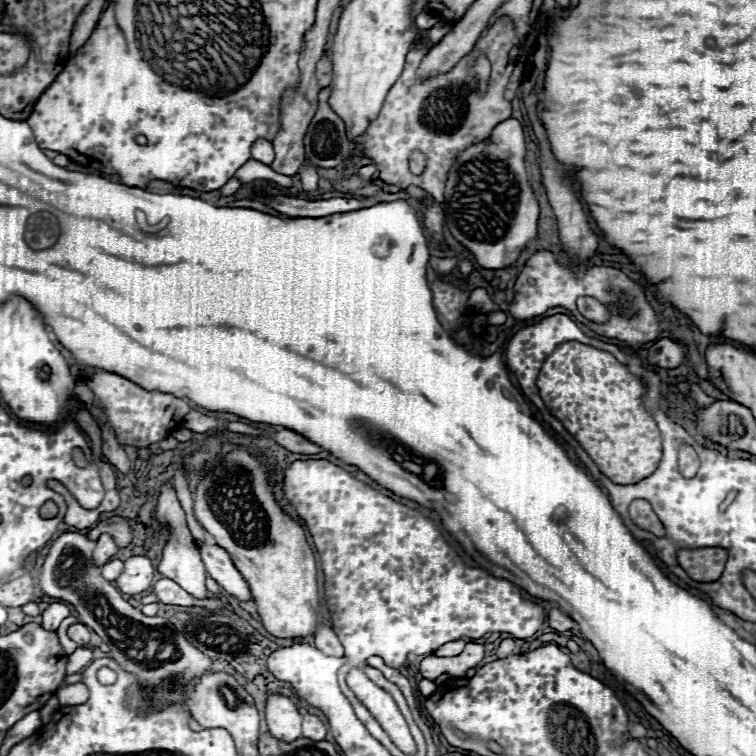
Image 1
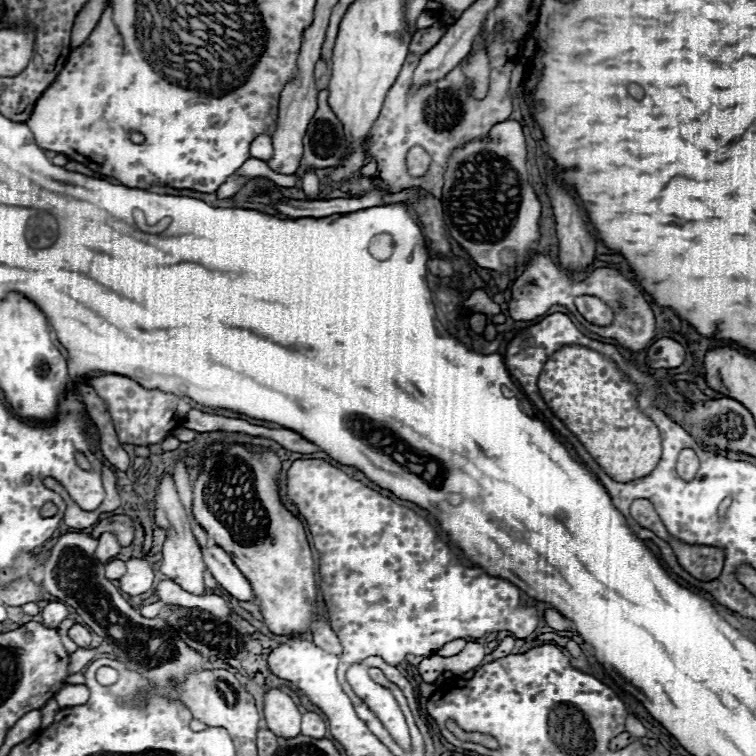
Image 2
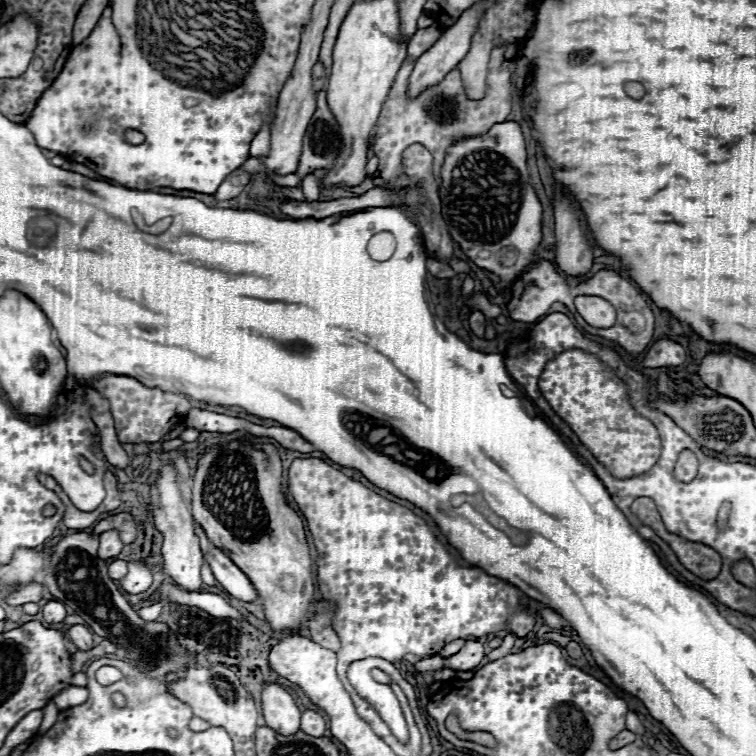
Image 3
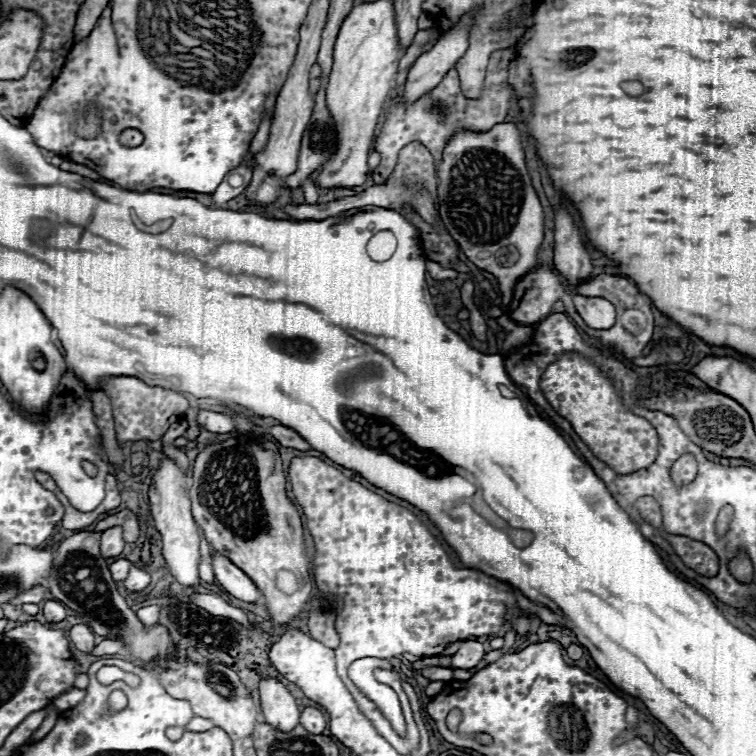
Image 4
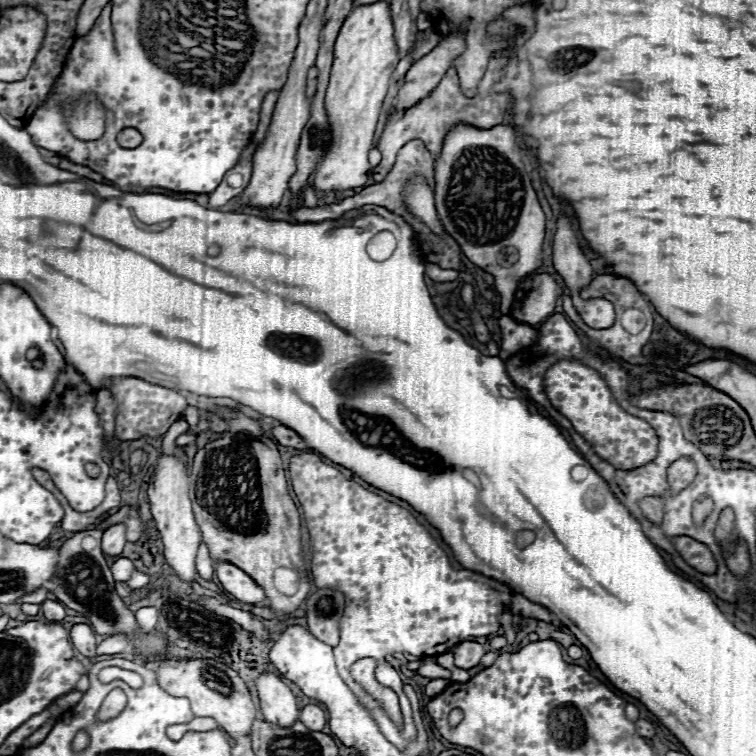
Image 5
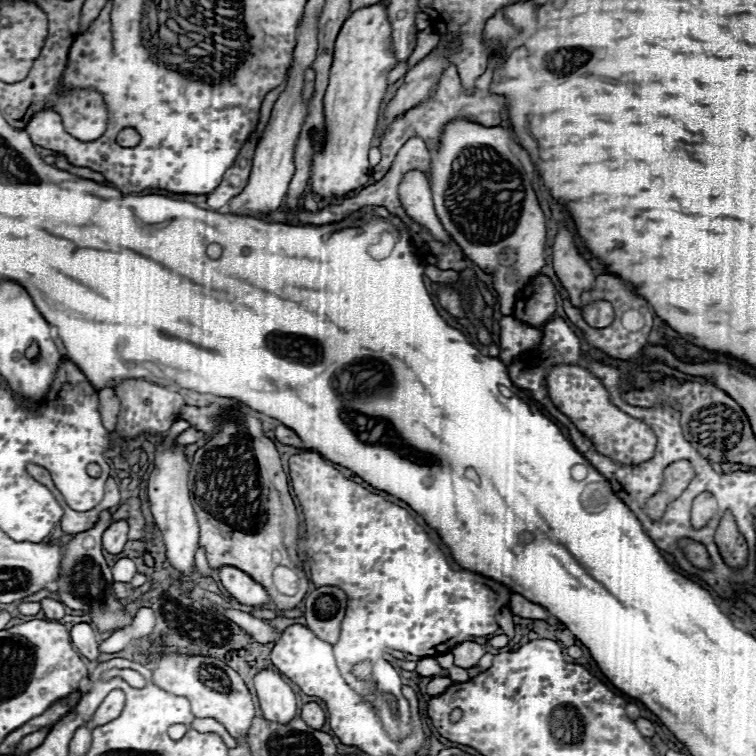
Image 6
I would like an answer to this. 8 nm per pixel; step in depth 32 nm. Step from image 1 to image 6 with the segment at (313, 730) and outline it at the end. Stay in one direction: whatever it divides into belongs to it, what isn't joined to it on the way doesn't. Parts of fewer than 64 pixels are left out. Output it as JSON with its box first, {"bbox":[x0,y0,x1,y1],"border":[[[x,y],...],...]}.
{"bbox":[300,702,324,730],"border":[[[308,702],[302,706],[300,718],[304,718],[304,722],[308,722],[308,726],[312,726],[314,730],[318,730],[324,724],[324,710],[316,704],[316,702]]]}

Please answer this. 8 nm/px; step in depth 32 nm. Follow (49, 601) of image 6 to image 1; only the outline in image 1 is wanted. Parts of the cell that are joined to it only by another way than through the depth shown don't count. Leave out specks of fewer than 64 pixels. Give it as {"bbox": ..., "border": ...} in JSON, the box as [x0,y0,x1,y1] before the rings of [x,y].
{"bbox":[42,602,70,630],"border":[[[54,602],[54,604],[50,604],[50,606],[42,612],[42,618],[44,618],[44,620],[42,620],[42,626],[44,626],[46,630],[56,630],[66,616],[70,616],[68,606],[64,606],[64,604],[60,604],[60,602]]]}

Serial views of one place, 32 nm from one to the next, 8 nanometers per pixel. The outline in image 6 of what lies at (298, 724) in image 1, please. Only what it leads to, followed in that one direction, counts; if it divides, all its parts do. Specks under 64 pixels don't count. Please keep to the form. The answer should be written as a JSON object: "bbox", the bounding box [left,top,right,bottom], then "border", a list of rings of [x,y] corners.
{"bbox":[254,670,296,722],"border":[[[260,670],[254,676],[254,688],[264,718],[270,722],[290,722],[296,716],[296,694],[274,670]]]}

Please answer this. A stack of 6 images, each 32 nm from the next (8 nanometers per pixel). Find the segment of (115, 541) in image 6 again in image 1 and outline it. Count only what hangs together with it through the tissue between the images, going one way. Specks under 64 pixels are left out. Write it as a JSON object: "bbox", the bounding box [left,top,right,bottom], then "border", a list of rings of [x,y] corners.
{"bbox":[94,534,120,566],"border":[[[102,534],[100,538],[98,538],[98,544],[96,544],[96,548],[94,548],[94,562],[96,562],[96,566],[102,566],[102,564],[106,564],[116,552],[118,552],[120,548],[116,546],[116,542],[114,542],[114,538],[110,536],[110,534]]]}

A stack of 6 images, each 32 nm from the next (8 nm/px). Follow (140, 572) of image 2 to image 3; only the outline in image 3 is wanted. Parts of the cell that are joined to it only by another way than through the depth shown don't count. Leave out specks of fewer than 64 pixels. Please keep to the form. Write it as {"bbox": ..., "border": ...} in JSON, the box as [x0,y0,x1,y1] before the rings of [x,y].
{"bbox":[120,562,152,594],"border":[[[128,562],[128,574],[120,582],[128,594],[140,594],[152,584],[152,572],[144,562]]]}

